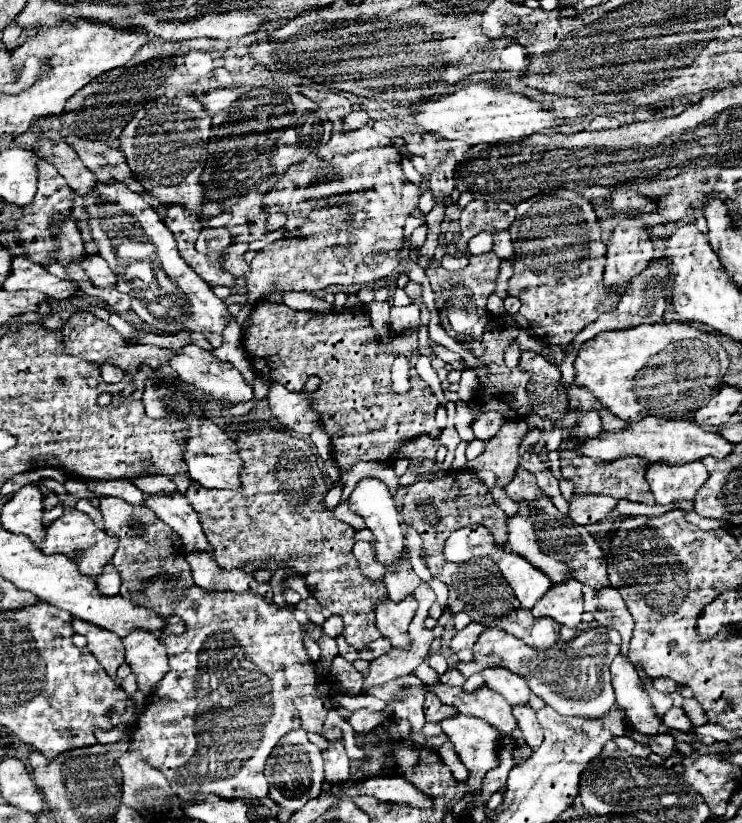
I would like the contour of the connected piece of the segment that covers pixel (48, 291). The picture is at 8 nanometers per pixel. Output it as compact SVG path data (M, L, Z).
M23 257L11 259L11 273L1 285L5 291L21 291L21 289L35 289L47 295L49 299L69 299L77 293L75 283L61 281L49 271L43 271L39 265L31 263Z

